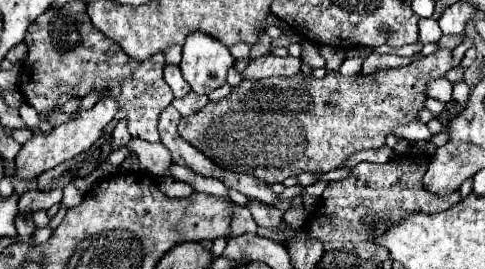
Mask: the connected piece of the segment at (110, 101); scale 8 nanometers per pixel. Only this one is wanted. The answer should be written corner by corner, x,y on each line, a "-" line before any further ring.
106,96
100,102
96,102
94,108
78,110
74,120
60,124
60,126
54,126
50,132
34,134
16,156
16,174
22,178
34,178
34,176
42,174
44,170
50,170
50,168
74,158
76,154
88,150
102,136
106,124
116,116
118,110
120,110
120,102
114,96

